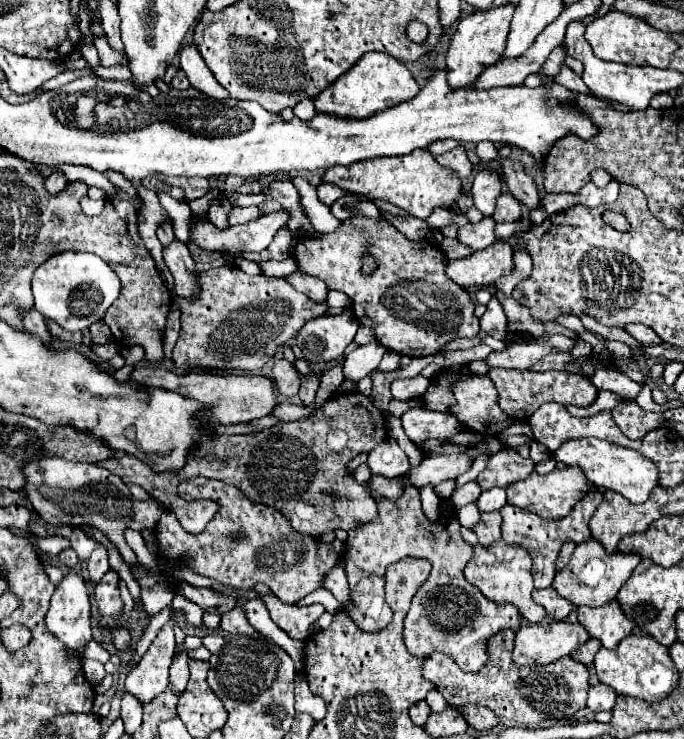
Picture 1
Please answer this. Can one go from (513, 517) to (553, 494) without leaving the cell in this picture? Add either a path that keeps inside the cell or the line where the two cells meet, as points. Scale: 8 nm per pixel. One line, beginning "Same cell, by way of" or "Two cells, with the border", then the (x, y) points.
Two cells, with the border (507, 504), (512, 504), (512, 507), (522, 508), (524, 511), (533, 512), (533, 514), (540, 516), (543, 520), (556, 520), (567, 516), (580, 500)

